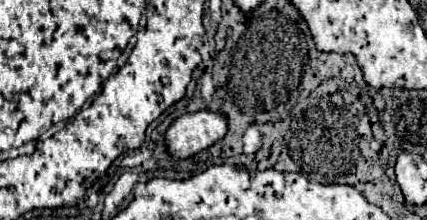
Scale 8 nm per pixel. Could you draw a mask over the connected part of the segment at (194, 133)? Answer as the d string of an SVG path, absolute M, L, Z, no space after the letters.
M203 109L197 113L181 115L167 131L165 141L169 153L187 159L199 151L209 149L227 133L227 119L221 111Z

